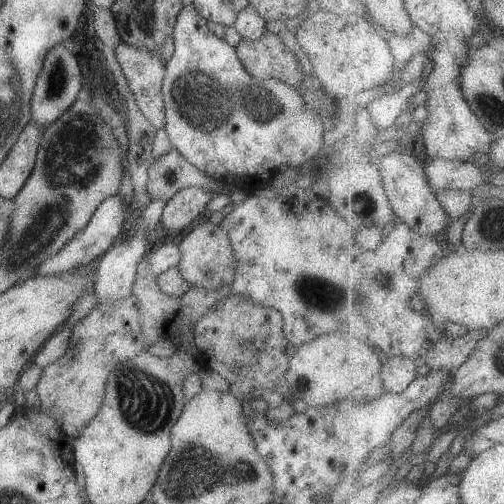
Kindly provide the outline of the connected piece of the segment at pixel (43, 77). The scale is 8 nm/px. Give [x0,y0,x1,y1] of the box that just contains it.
[30,44,81,128]

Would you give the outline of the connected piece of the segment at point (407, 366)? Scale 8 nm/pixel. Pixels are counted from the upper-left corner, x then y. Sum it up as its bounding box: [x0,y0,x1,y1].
[381,356,419,393]

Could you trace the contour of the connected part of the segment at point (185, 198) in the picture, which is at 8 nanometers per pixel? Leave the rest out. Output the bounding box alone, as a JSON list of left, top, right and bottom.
[160,187,212,235]

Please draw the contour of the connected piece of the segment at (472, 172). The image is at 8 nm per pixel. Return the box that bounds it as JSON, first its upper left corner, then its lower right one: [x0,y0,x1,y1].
[425,159,489,192]

